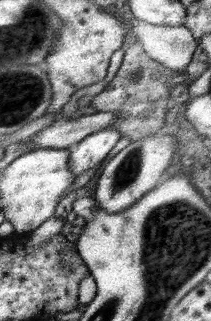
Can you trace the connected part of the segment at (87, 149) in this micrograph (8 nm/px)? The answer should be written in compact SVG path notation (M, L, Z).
M108 127L89 134L69 148L69 169L75 173L75 178L105 160L119 140L121 133Z

